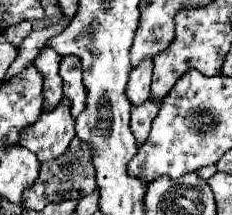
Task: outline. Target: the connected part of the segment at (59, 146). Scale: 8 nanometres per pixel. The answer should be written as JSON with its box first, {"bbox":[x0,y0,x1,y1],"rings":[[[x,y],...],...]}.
{"bbox":[19,98,75,162],"rings":[[[63,98],[53,110],[43,110],[37,122],[23,128],[19,146],[31,150],[39,162],[47,162],[61,156],[75,134],[75,118],[71,116],[69,98]]]}

